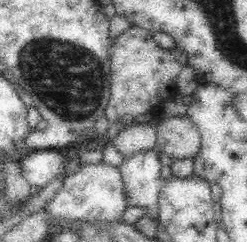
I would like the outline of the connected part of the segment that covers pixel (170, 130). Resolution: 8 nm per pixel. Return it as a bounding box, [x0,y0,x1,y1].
[157,116,201,161]

